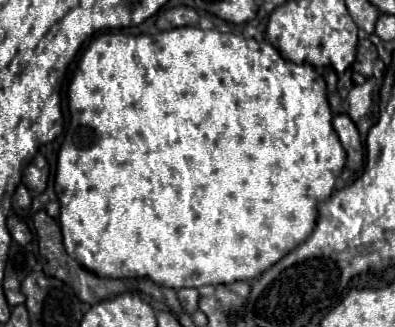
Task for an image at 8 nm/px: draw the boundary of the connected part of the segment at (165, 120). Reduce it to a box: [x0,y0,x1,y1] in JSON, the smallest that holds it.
[55,26,347,290]

